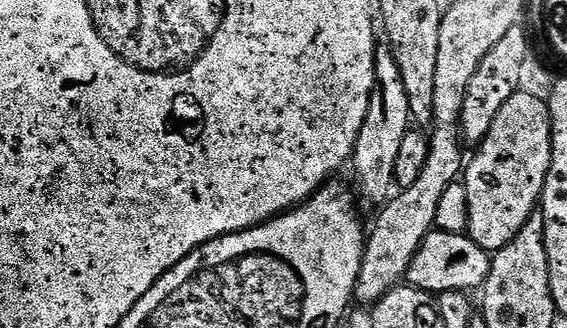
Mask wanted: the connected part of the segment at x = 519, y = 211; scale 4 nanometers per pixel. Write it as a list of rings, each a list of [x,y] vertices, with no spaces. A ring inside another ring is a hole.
[[[528,89],[516,91],[499,109],[487,137],[476,148],[463,171],[469,223],[467,234],[484,251],[497,252],[516,236],[534,210],[551,169],[549,104]]]

